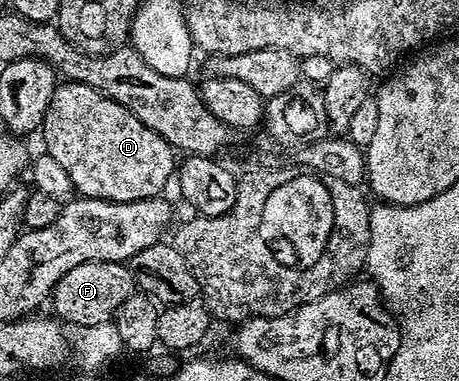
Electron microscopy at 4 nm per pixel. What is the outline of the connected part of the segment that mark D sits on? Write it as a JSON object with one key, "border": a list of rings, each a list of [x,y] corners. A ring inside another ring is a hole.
{"border":[[[67,80],[56,85],[46,130],[46,153],[69,172],[74,189],[85,198],[110,202],[158,198],[177,170],[176,151],[160,134],[141,124],[131,110],[80,82]]]}

